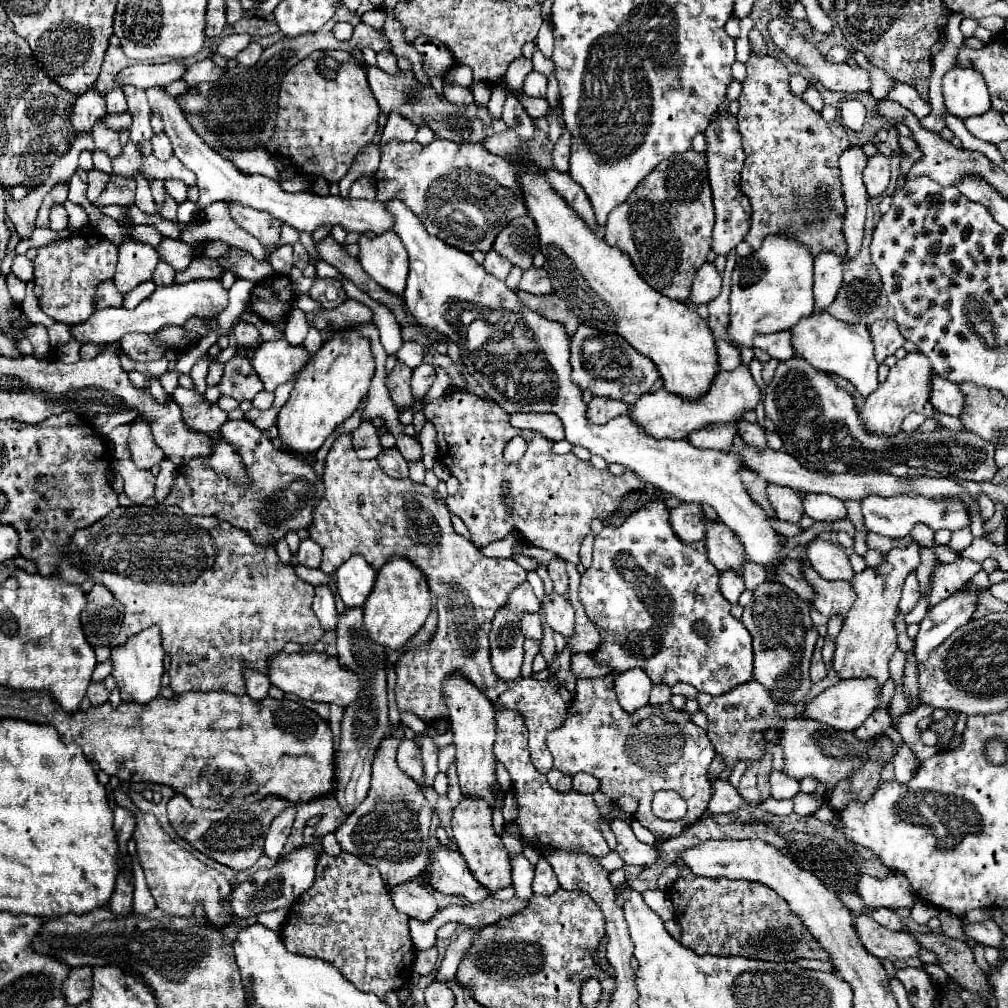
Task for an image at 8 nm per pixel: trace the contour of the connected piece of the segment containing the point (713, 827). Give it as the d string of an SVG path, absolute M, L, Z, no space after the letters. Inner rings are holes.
M742 806L728 814L704 814L704 818L698 822L698 826L690 826L690 830L686 830L686 834L682 834L682 838L672 838L670 842L658 844L658 860L652 866L646 866L640 874L630 876L628 886L638 892L656 889L658 876L662 874L662 870L668 864L674 864L678 860L680 850L698 846L706 840L746 840L746 838L758 838L762 842L778 846L778 850L786 850L786 840L788 840L786 854L796 858L794 862L798 866L802 866L806 870L812 868L812 874L822 878L822 882L826 886L838 884L838 888L842 888L842 892L856 892L856 884L862 874L883 879L890 872L882 862L878 862L878 858L874 858L874 854L870 850L850 842L844 834L838 832L838 828L834 828L826 822L820 822L816 818L804 818L798 814L776 816L776 814L764 812L756 806Z

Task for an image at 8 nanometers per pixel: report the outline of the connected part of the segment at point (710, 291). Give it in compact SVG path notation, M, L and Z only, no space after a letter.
M706 262L702 264L702 268L696 272L692 280L692 292L688 300L694 306L708 304L710 300L714 300L720 294L720 288L722 288L722 276L714 268L714 264Z

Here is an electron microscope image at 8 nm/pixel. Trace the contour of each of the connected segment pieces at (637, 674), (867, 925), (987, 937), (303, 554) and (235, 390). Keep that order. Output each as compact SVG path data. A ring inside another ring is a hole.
M626 670L616 676L616 694L624 710L638 710L648 704L652 682L646 678L644 670Z
M858 914L854 916L854 930L858 934L860 944L872 956L880 960L906 960L918 956L920 946L914 942L914 936L908 932L892 932L884 926L878 926L870 916Z
M962 920L962 928L966 930L966 934L970 938L978 940L984 946L996 946L996 948L1000 948L1000 944L1004 940L1004 932L996 926L994 920L982 920L982 922Z
M302 540L300 542L300 550L296 554L296 560L302 564L302 566L308 566L308 568L320 568L320 556L322 556L322 548L314 542L314 540Z
M234 356L230 362L224 364L224 376L218 388L222 394L242 402L252 400L256 392L262 390L262 382L258 382L258 376L254 374L254 368L246 358Z

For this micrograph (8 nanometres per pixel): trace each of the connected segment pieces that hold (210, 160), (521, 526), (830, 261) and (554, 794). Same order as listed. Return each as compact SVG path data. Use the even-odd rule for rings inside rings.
M154 88L154 90L146 90L148 94L148 102L152 106L154 112L160 112L164 116L164 132L172 142L172 150L174 156L196 174L198 178L198 188L200 188L200 198L198 202L193 203L189 200L179 204L177 216L180 222L189 223L194 214L203 210L212 202L238 202L244 206L252 206L256 210L266 210L270 212L274 218L282 220L284 224L296 228L296 230L304 230L308 234L312 234L318 226L330 224L330 226L344 226L344 230L352 230L352 232L374 232L374 234L384 234L390 232L394 226L394 216L386 210L384 204L380 202L368 202L368 200L352 200L352 198L340 198L340 196L318 196L312 192L296 192L296 194L288 194L280 188L280 184L276 180L270 178L262 178L262 176L244 176L238 174L238 170L234 170L234 166L230 166L230 162L226 162L226 158L214 154L214 150L210 150L190 128L190 124L186 122L178 102L174 96L166 94L164 88Z
M396 362L386 378L386 388L398 412L420 410L426 422L436 428L438 458L460 482L458 492L448 496L446 506L462 518L478 548L504 540L510 532L516 532L524 542L542 550L552 550L562 560L578 566L578 552L582 540L590 532L592 520L606 520L628 492L648 492L650 488L630 470L622 476L612 476L608 470L596 470L590 462L582 462L572 452L564 456L554 454L552 440L538 432L510 426L506 410L476 394L454 390L424 404L424 400L412 396L410 378L412 368ZM514 436L524 436L528 448L522 460L508 464L502 454ZM504 482L508 482L506 492L502 488Z
M822 252L814 260L814 300L818 310L826 310L840 286L842 286L842 262L844 258L838 254Z
M496 710L496 742L494 742L494 754L496 760L504 764L504 768L512 776L512 786L516 792L516 800L520 806L520 816L516 820L520 836L526 838L530 844L542 846L558 846L564 850L580 850L588 852L596 858L602 858L610 852L608 844L604 842L604 836L598 828L598 824L604 820L600 810L596 808L596 802L590 794L580 792L568 792L562 794L554 788L550 788L546 776L542 776L528 752L528 730L522 722L522 716L514 710L500 712Z

